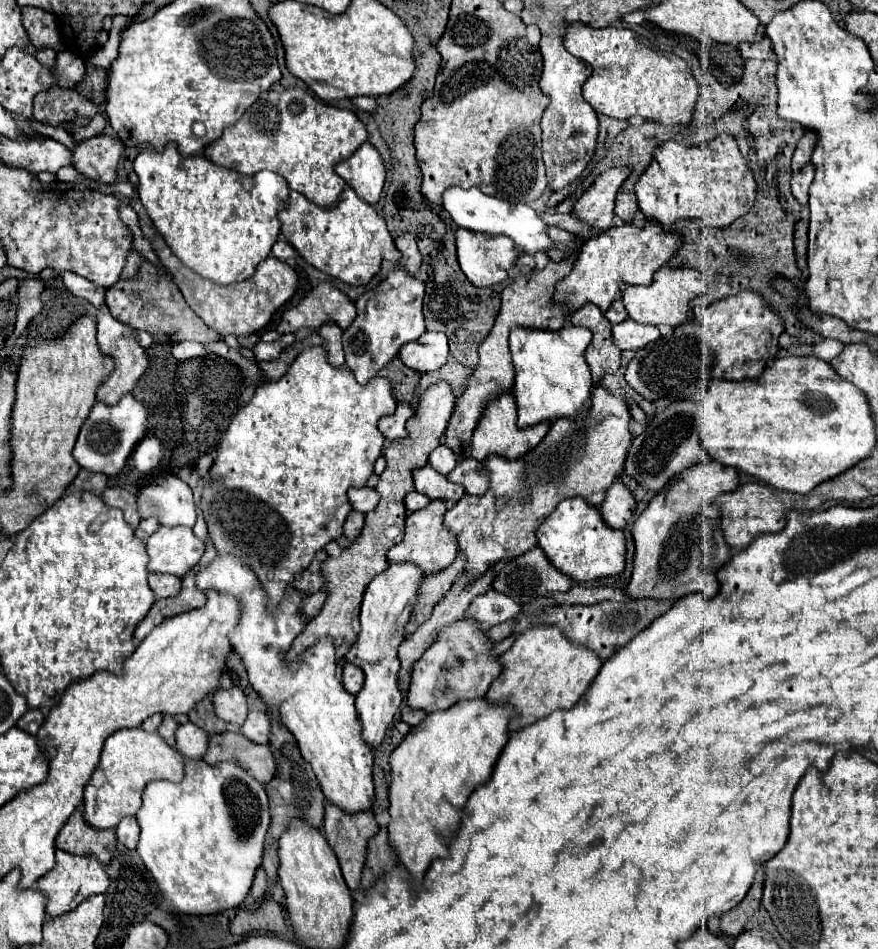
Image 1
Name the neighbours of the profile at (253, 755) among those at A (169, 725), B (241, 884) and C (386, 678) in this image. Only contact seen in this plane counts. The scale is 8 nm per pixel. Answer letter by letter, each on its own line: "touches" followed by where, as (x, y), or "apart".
A: apart
B: touches (235, 763)
C: apart

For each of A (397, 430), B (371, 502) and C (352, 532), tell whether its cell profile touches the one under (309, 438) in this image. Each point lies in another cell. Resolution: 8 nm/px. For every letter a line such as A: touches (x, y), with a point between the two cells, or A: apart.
A: touches (380, 418)
B: touches (347, 494)
C: touches (343, 524)

